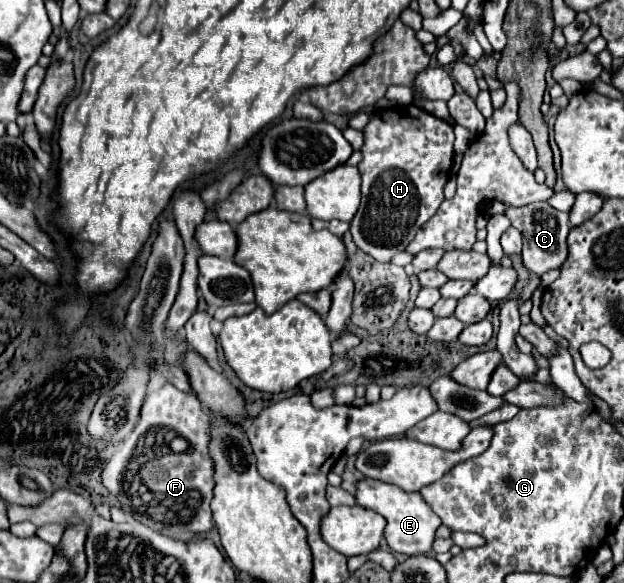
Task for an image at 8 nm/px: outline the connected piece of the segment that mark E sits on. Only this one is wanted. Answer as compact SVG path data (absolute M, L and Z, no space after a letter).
M360 479L356 483L356 503L380 513L388 525L384 531L384 539L390 549L404 555L418 555L432 549L434 533L440 527L440 517L426 505L420 493L406 493L396 485L378 481L378 479Z

